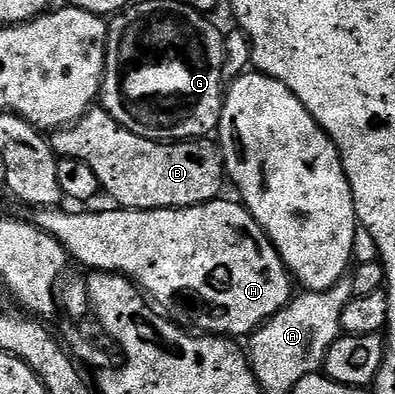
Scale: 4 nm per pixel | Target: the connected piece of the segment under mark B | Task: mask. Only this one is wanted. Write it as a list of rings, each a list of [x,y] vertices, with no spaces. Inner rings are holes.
[[[93,107],[74,125],[66,125],[51,134],[52,152],[57,158],[81,160],[88,164],[100,180],[103,192],[113,197],[117,206],[126,209],[184,209],[187,205],[204,205],[221,196],[226,185],[223,152],[208,139],[193,139],[179,143],[151,141],[124,129],[103,107]]]

